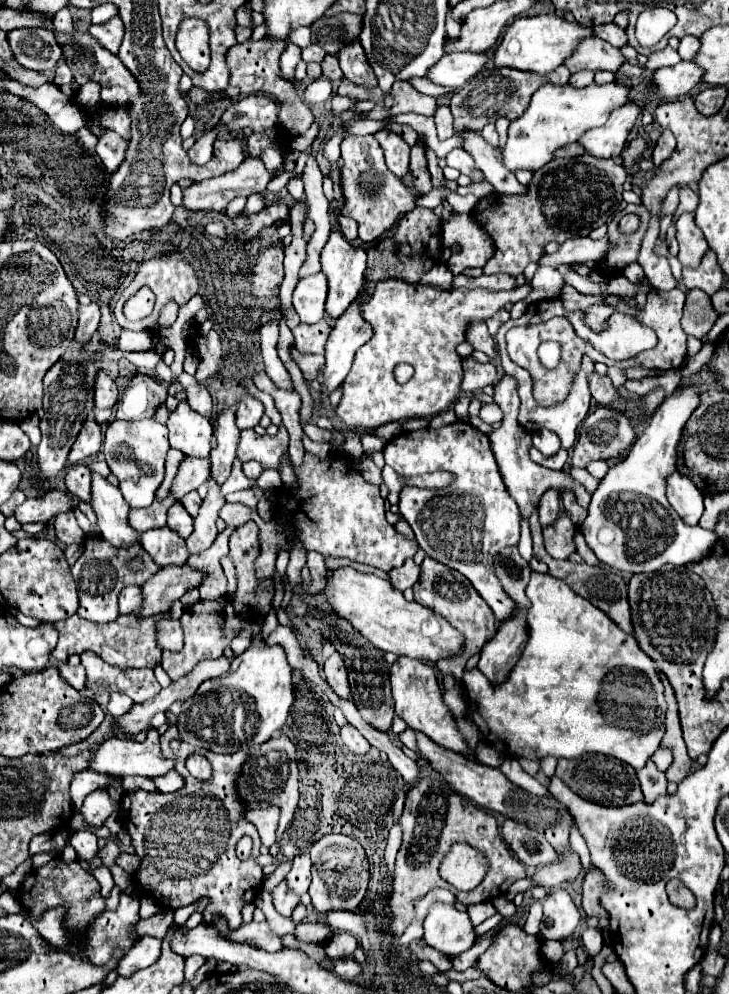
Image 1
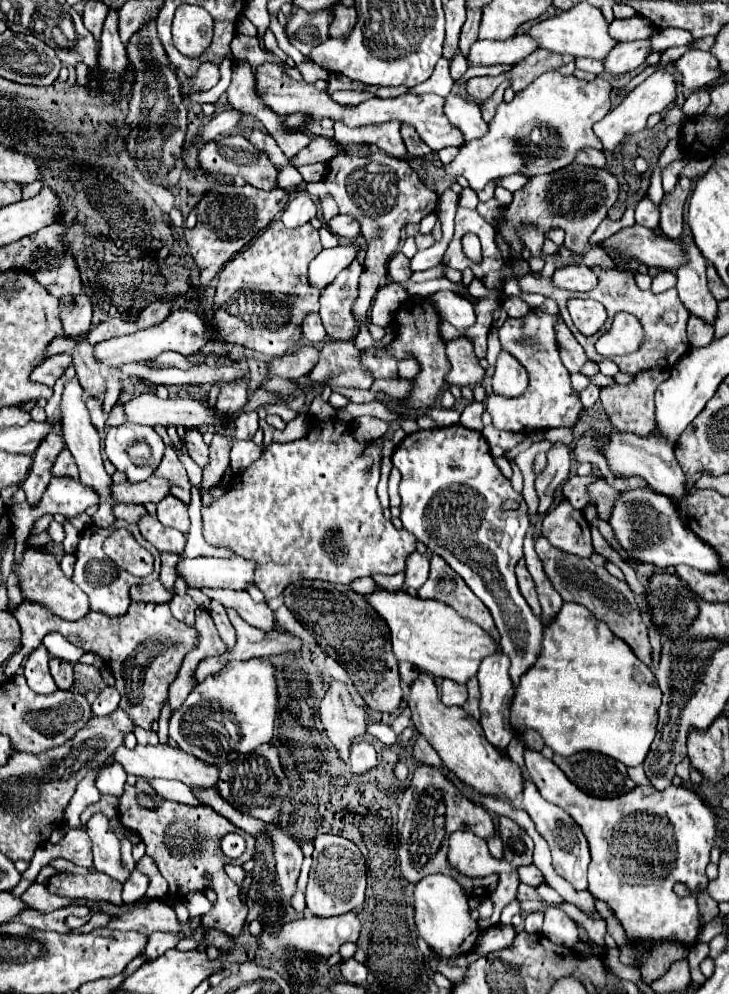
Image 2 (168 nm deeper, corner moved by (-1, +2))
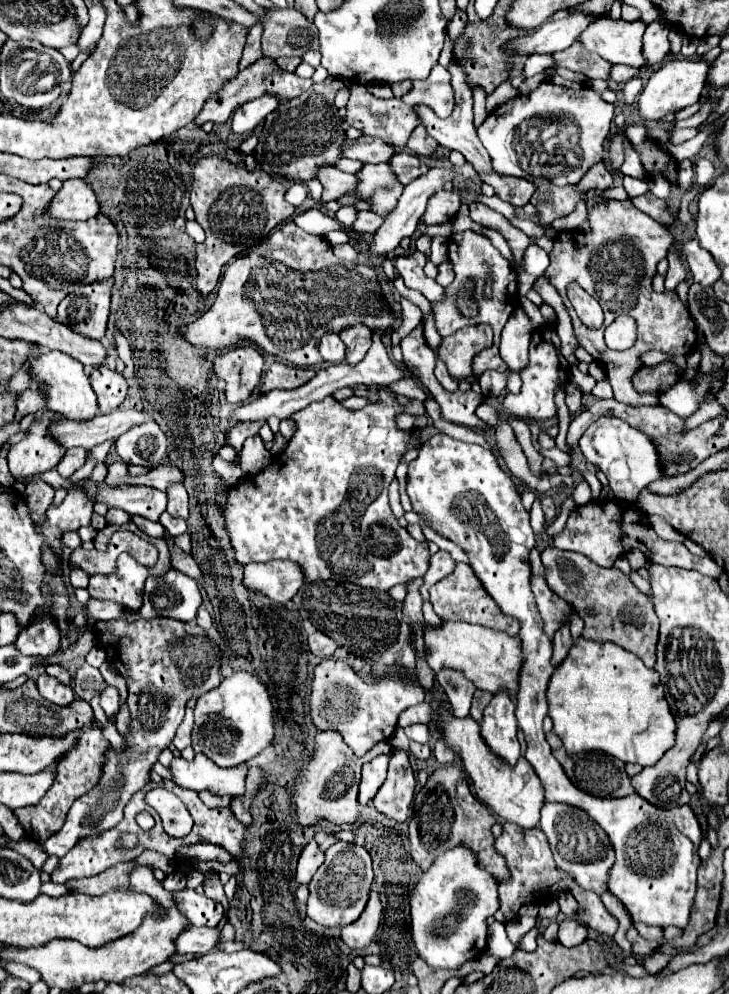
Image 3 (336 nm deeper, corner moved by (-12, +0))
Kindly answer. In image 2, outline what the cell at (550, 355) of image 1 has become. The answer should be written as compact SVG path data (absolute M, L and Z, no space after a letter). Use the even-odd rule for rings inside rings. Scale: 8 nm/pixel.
M540 308L530 310L524 318L508 318L504 326L500 328L500 342L506 352L516 356L520 364L528 370L530 384L526 392L520 398L504 398L490 394L486 398L488 414L492 416L492 424L498 430L510 430L510 432L532 432L532 430L544 430L544 428L572 428L584 410L580 394L572 388L570 372L560 362L558 354L558 342L556 342L556 318L550 316ZM520 338L532 338L532 346L520 346Z

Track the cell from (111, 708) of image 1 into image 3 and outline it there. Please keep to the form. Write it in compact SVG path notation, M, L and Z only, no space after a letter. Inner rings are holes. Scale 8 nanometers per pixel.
M105 688L101 692L101 706L107 716L115 714L119 710L119 692L115 688Z

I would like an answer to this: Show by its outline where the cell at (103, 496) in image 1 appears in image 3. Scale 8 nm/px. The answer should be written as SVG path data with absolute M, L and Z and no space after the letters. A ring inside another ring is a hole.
M39 350L39 354L31 354L31 358L27 358L27 364L23 364L23 368L29 368L31 378L39 384L39 388L43 388L47 410L71 420L87 420L95 416L97 398L81 362L59 350Z

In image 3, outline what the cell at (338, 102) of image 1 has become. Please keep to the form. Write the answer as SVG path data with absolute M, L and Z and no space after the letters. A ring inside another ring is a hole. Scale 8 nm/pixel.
M351 84L349 92L351 92L351 96L347 102L345 122L353 128L363 130L363 134L367 134L367 136L379 136L397 148L403 148L407 144L411 132L421 124L421 118L419 118L419 114L415 114L415 108L401 102L401 98L391 98L391 100L375 98L373 94L367 92L367 88L363 84Z

